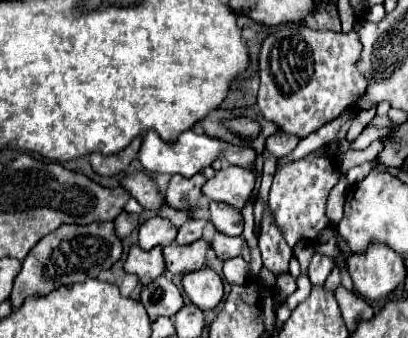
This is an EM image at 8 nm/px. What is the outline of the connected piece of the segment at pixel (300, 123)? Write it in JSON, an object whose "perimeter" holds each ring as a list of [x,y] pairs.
{"perimeter":[[[364,18],[356,20],[348,34],[310,30],[298,24],[286,24],[278,32],[270,34],[258,56],[258,110],[262,116],[276,122],[284,132],[304,138],[352,106],[368,86],[366,78],[356,68],[362,52],[358,36],[362,24]]]}

